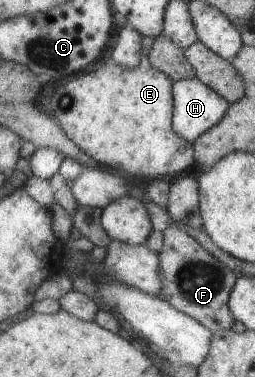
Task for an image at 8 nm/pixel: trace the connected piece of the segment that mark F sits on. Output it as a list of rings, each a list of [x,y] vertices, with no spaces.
[[[169,225],[163,231],[163,248],[159,253],[159,275],[162,281],[160,299],[170,303],[174,309],[196,318],[213,333],[229,330],[235,319],[229,308],[229,295],[237,275],[220,263],[205,247],[184,228]]]

